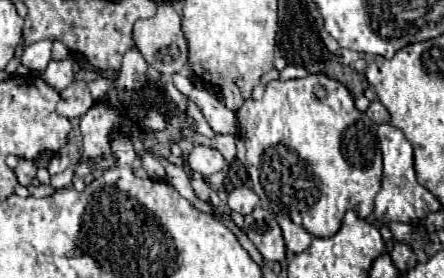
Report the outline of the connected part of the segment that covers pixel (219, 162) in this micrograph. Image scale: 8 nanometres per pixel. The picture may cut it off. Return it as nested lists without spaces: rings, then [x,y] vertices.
[[[197,145],[191,153],[189,153],[189,159],[187,159],[189,167],[197,173],[201,173],[203,177],[209,177],[217,171],[221,171],[225,167],[225,159],[223,155],[213,149],[213,147],[203,147],[203,145]]]

